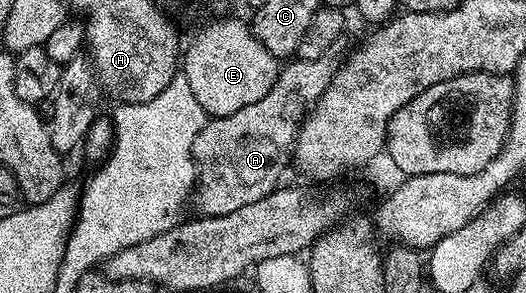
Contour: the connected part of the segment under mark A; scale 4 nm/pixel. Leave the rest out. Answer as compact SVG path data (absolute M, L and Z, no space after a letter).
M342 44L329 47L329 51L321 55L321 59L288 60L280 68L278 81L263 98L228 117L208 120L207 126L197 135L191 152L197 170L197 188L193 197L196 202L199 200L198 212L202 216L224 217L241 207L249 207L249 203L257 203L257 199L265 199L265 195L274 193L280 188L282 181L279 180L287 169L287 161L289 165L289 158L292 156L295 140L299 138L299 127L303 123L303 118L307 116L312 104L321 99L321 95L335 77L344 56L343 48Z

